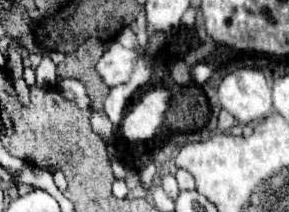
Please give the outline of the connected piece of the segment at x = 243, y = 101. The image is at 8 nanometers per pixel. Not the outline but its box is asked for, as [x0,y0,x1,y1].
[217,68,273,124]

